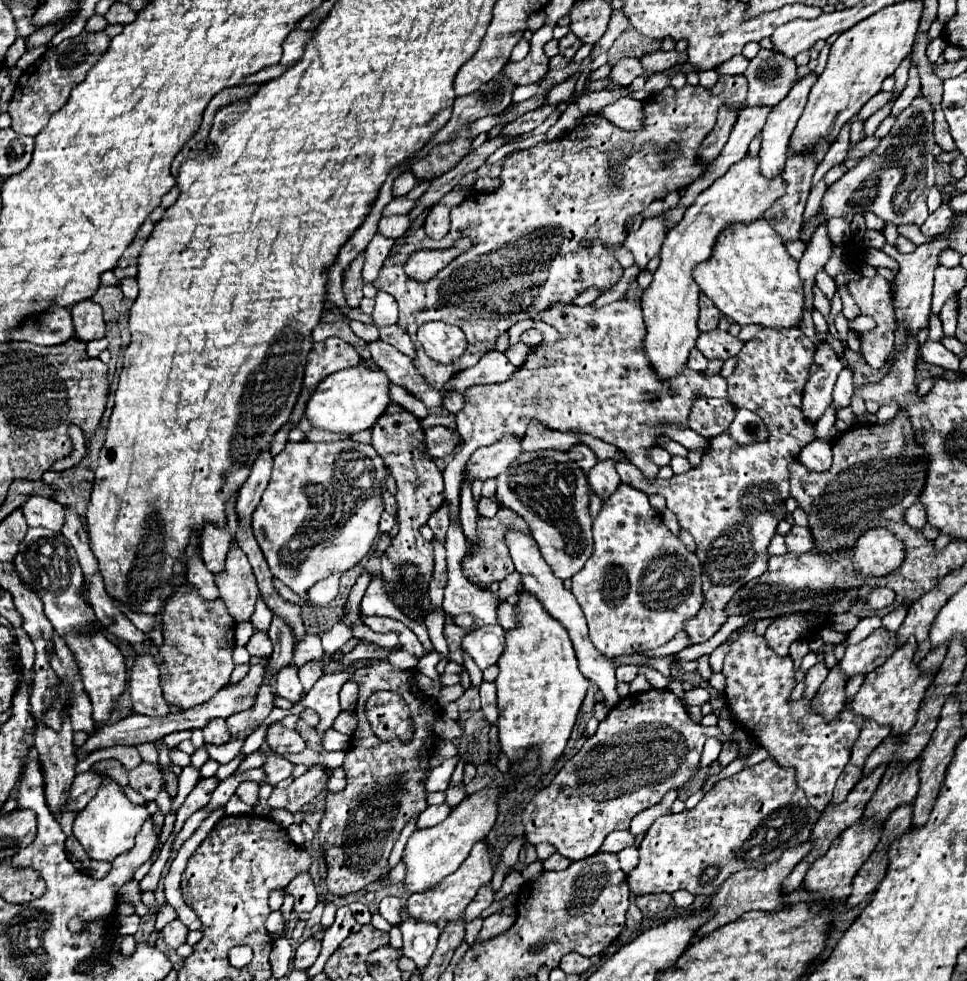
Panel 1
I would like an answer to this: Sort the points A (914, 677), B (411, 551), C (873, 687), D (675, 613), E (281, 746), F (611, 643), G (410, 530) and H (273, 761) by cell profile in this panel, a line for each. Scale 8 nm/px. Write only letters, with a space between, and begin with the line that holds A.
A C
B G
D F
E
H

